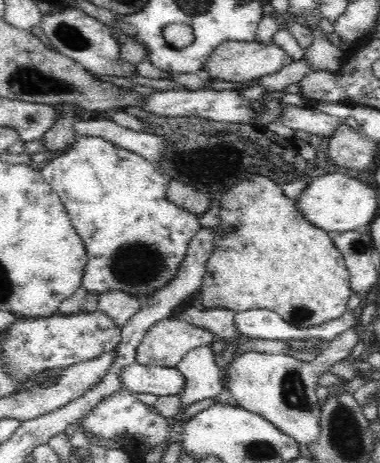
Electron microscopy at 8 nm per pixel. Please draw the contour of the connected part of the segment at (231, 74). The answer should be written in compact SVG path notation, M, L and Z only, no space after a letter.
M256 40L251 42L223 42L208 57L203 75L212 80L221 79L229 82L236 81L240 84L247 83L253 79L280 71L285 66L286 55L286 51L274 43L262 44Z

